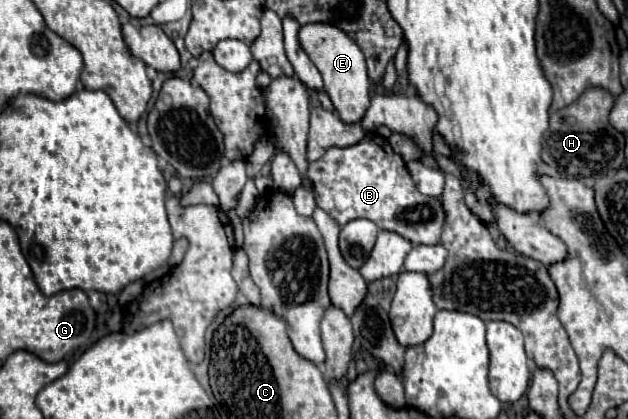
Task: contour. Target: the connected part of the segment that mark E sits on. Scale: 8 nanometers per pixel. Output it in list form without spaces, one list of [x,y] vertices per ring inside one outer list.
[[[327,23],[303,25],[299,31],[299,43],[301,43],[303,51],[309,55],[309,59],[313,61],[313,65],[319,69],[319,73],[323,77],[323,89],[331,97],[341,121],[347,125],[359,123],[371,103],[369,77],[367,77],[363,51],[357,47],[357,43],[353,39],[343,35],[343,31],[339,31],[337,27],[331,27]]]

